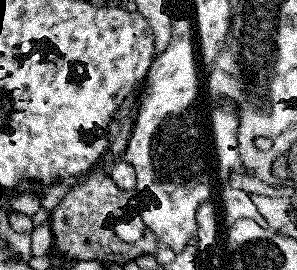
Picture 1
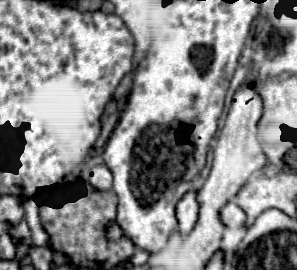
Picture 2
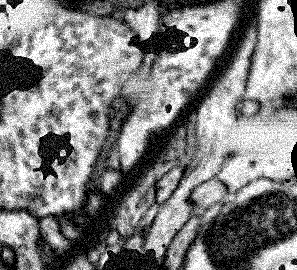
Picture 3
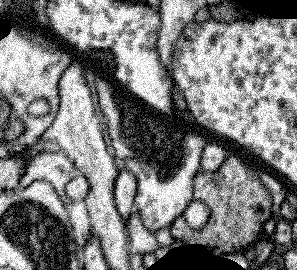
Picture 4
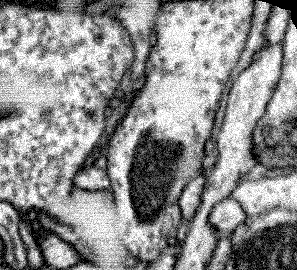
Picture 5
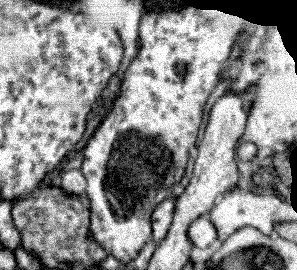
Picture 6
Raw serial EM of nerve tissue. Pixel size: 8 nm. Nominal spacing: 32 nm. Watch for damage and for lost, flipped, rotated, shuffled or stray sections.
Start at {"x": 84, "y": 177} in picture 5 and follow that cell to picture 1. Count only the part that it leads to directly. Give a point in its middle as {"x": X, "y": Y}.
{"x": 124, "y": 175}

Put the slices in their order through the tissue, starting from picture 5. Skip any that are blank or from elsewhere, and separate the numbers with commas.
5, 3, 6, 2, 4, 1

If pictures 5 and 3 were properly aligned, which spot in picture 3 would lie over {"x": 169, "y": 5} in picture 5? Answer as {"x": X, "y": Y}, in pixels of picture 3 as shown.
{"x": 177, "y": 13}

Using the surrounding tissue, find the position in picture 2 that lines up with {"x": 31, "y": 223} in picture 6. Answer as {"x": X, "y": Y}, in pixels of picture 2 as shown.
{"x": 60, "y": 220}

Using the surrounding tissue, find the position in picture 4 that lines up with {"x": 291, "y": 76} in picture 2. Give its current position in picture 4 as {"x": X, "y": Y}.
{"x": 31, "y": 42}

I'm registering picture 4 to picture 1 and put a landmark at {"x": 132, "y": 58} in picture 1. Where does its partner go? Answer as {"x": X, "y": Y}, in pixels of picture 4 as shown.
{"x": 191, "y": 70}

